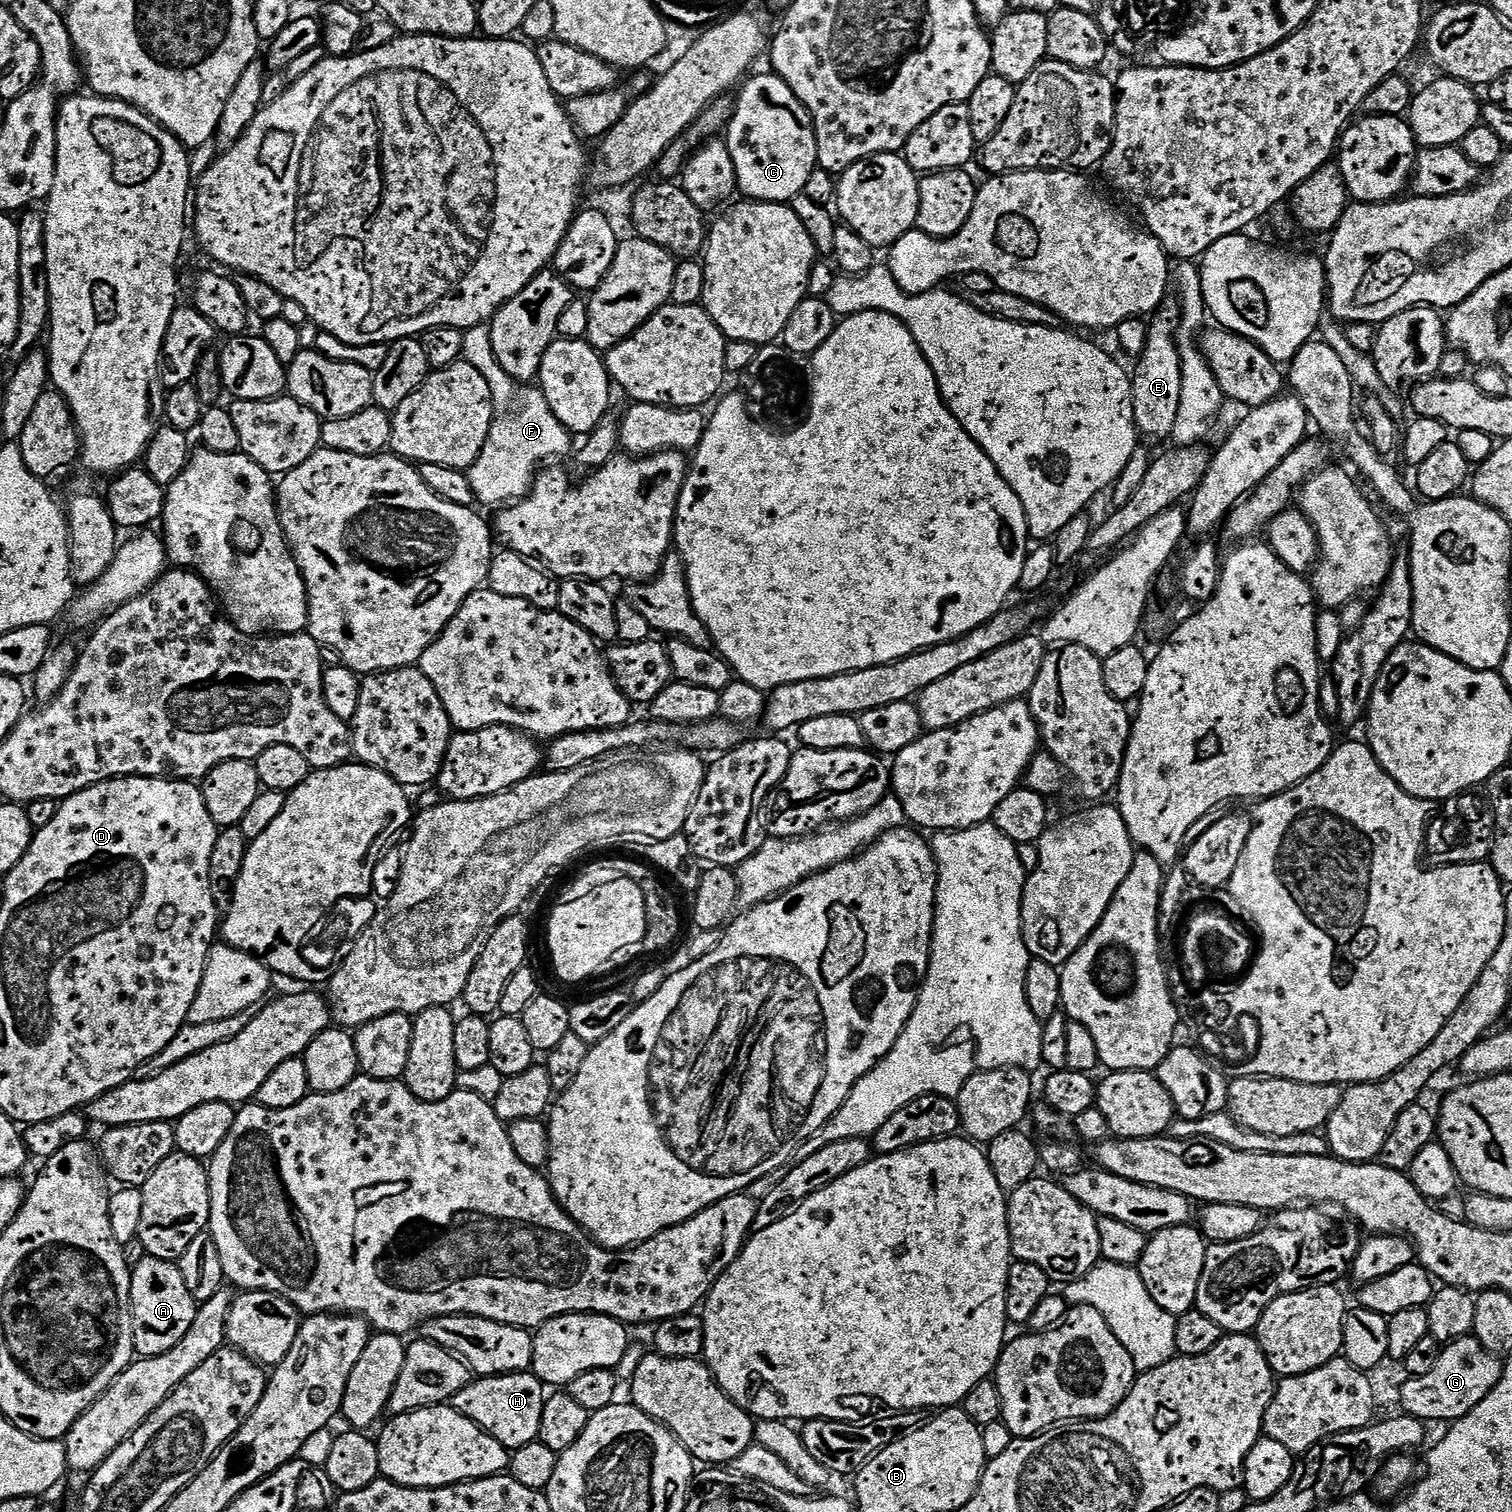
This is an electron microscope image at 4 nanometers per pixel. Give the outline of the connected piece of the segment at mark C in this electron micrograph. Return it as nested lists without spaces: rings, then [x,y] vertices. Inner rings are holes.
[[[753,75],[743,81],[742,87],[739,89],[740,97],[738,95],[735,97],[732,118],[728,121],[726,143],[733,156],[736,187],[741,193],[744,191],[748,195],[745,197],[749,201],[788,204],[795,196],[803,193],[806,178],[810,178],[810,174],[818,167],[816,162],[818,146],[812,119],[806,106],[802,106],[802,102],[798,102],[794,90],[790,90],[790,86],[786,86],[786,82],[782,82],[780,76],[767,75]]]

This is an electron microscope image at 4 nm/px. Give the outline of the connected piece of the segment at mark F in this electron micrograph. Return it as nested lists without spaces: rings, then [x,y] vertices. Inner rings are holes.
[[[479,324],[464,332],[462,342],[463,359],[490,386],[492,406],[495,416],[490,426],[490,434],[473,462],[467,469],[468,481],[474,490],[477,501],[484,504],[508,506],[524,499],[532,491],[532,482],[536,479],[542,466],[547,465],[555,456],[564,456],[573,451],[573,433],[550,410],[544,393],[536,386],[521,386],[517,380],[510,378],[502,370],[502,362],[494,358],[492,329],[488,324]],[[548,460],[548,461],[547,461]]]

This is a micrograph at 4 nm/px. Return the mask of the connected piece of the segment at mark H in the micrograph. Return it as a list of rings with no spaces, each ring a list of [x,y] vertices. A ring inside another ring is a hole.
[[[531,1371],[511,1372],[505,1376],[482,1376],[473,1379],[465,1388],[458,1390],[450,1401],[451,1407],[457,1408],[470,1422],[478,1425],[490,1438],[497,1440],[502,1447],[515,1450],[527,1444],[537,1443],[542,1426],[542,1410],[546,1399],[546,1386],[533,1376]]]

